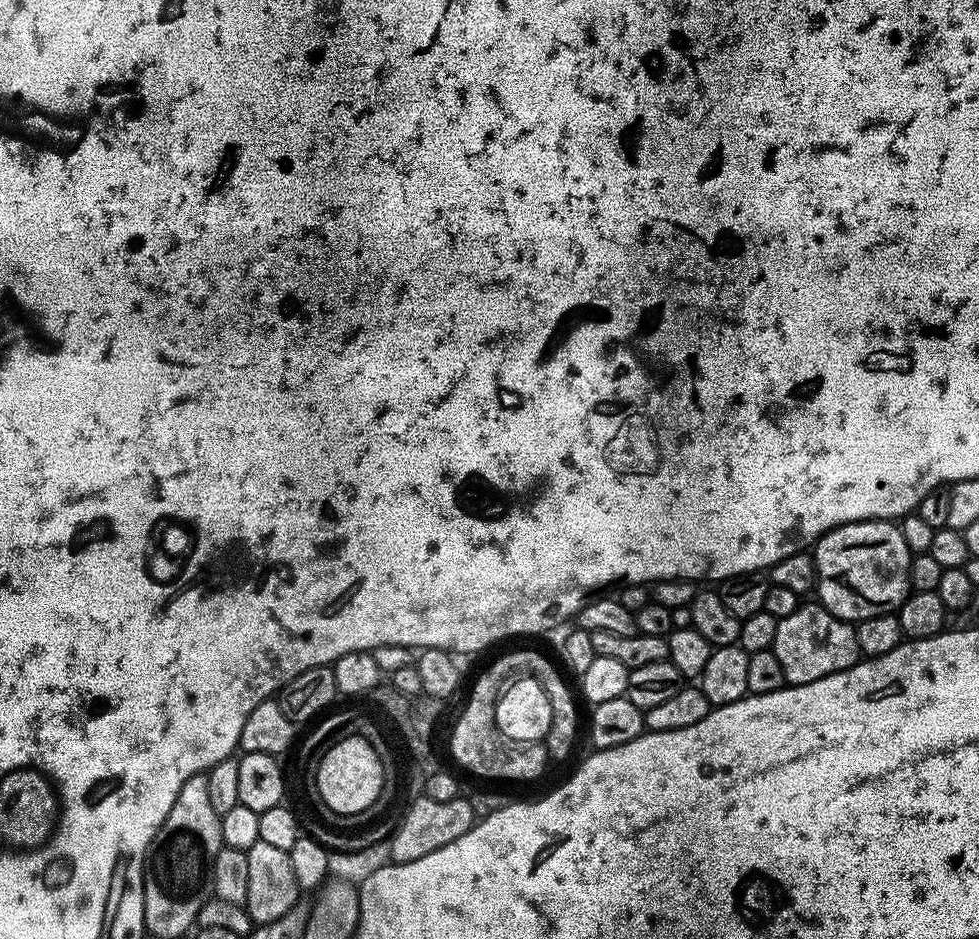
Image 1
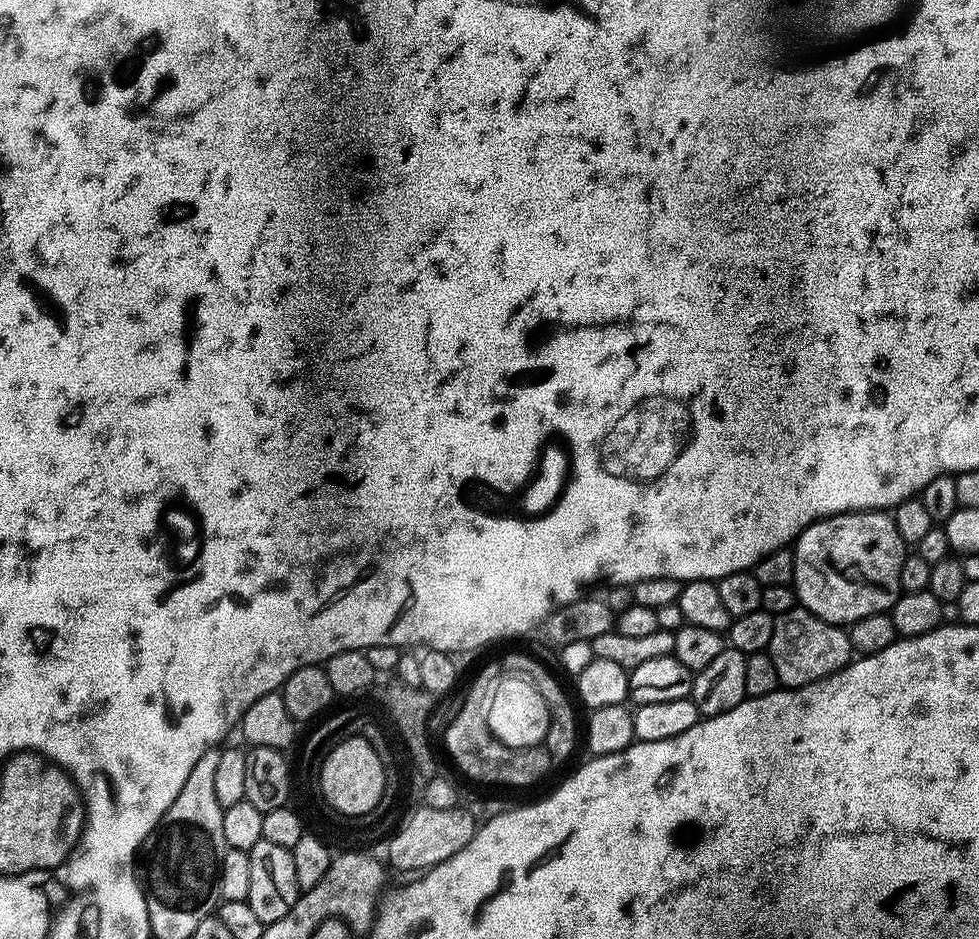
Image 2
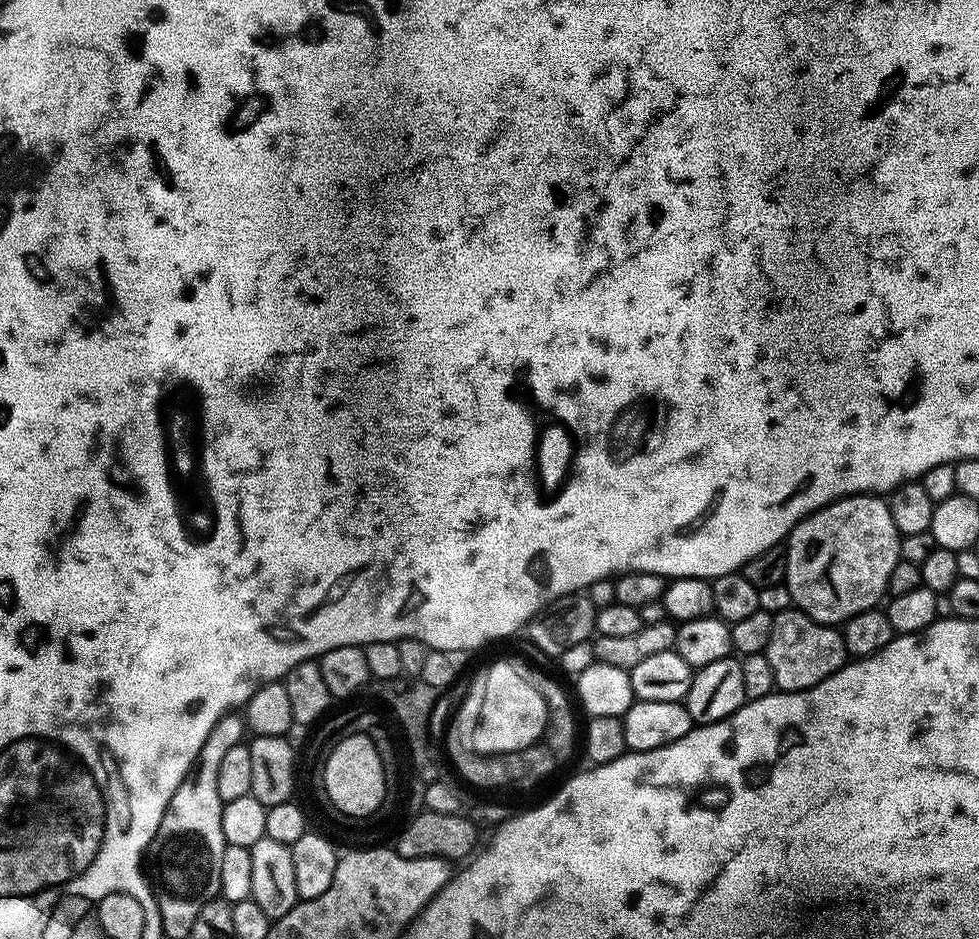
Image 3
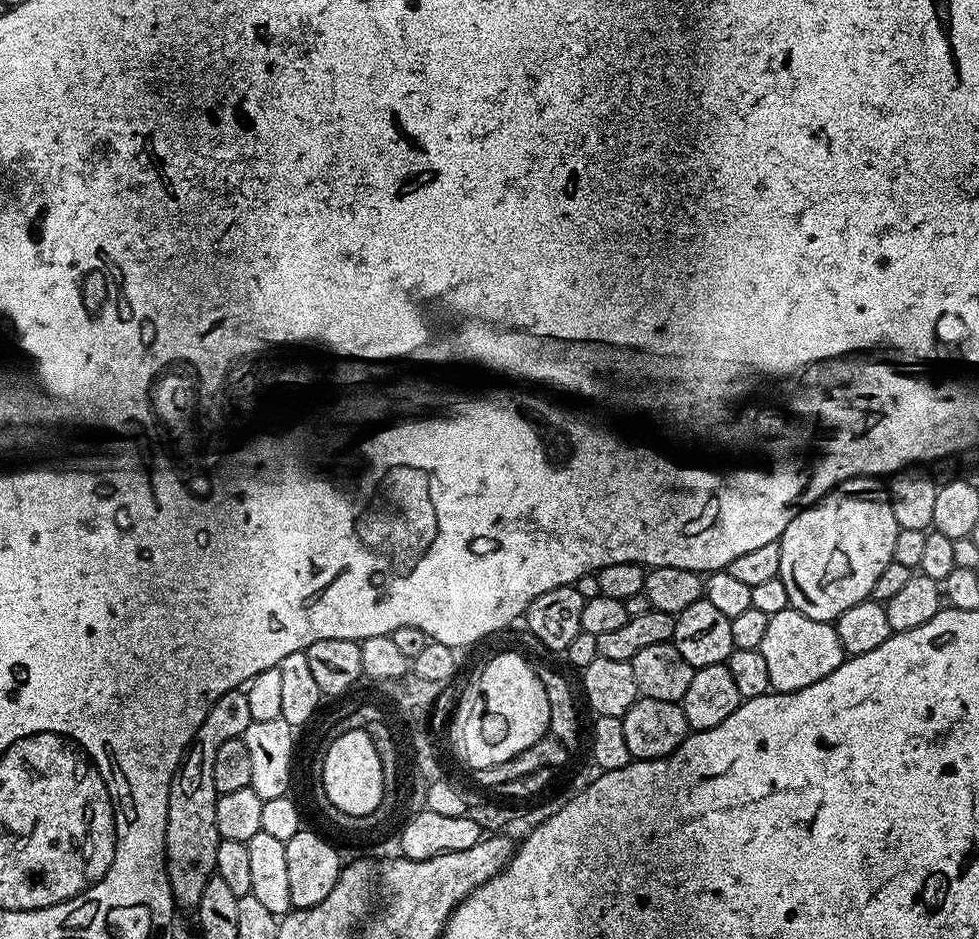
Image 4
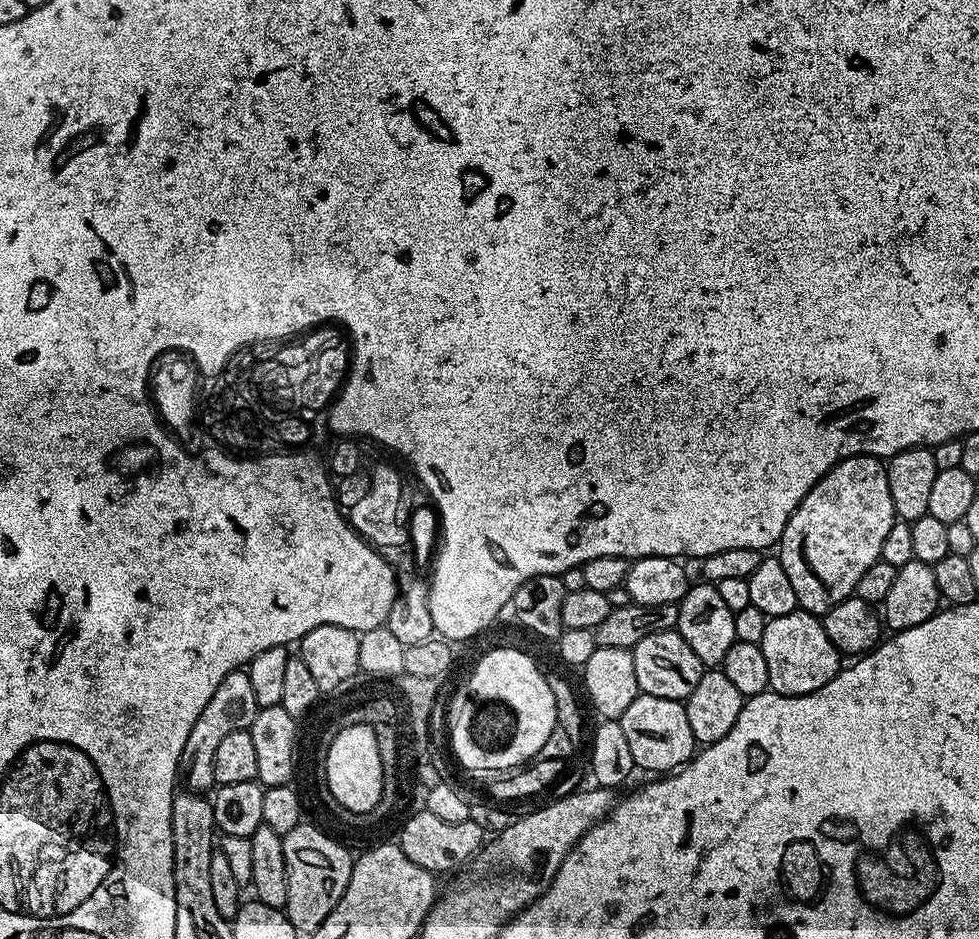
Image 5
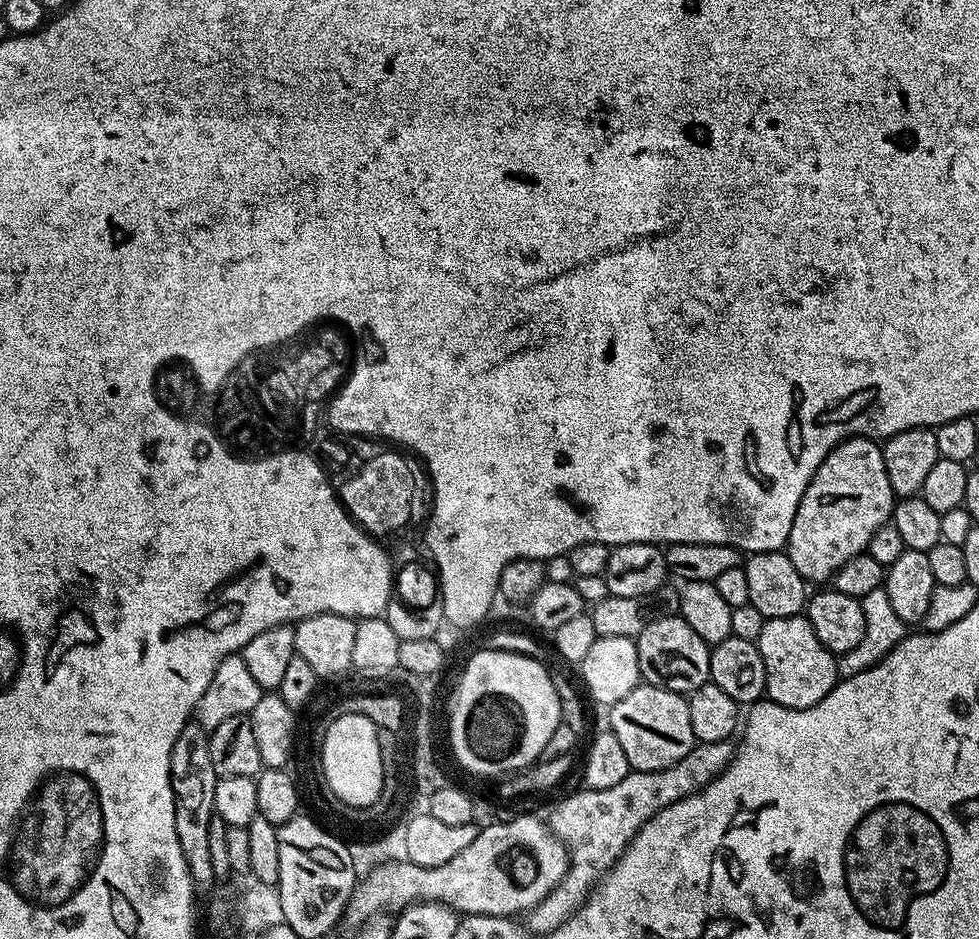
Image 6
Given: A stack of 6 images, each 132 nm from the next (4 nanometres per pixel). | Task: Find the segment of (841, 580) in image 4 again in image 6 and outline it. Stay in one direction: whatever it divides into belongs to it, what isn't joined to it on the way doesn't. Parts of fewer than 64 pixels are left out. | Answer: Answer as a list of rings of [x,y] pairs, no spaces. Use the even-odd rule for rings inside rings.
[[[866,436],[843,440],[818,466],[798,502],[786,545],[794,570],[805,582],[831,581],[846,561],[867,549],[874,530],[889,523],[893,507],[883,447]]]

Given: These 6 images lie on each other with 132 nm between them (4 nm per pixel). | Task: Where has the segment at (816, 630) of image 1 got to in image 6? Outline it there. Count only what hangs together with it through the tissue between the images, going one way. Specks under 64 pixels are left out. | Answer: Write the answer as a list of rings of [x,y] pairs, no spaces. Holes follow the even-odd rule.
[[[807,615],[765,620],[758,647],[762,666],[766,666],[764,691],[767,699],[776,704],[787,708],[809,708],[822,702],[838,683],[837,657],[818,642],[818,634],[814,634],[814,626],[810,626]]]

